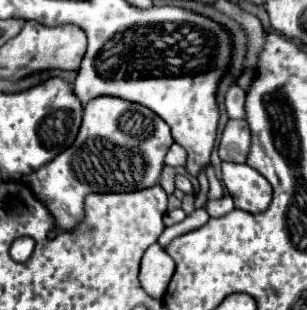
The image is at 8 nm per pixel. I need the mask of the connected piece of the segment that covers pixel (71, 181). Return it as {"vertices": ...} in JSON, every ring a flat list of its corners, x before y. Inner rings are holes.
{"vertices":[[113,97,89,101,83,109,81,129,73,145,51,163,25,177,25,183,55,219,55,229,49,235,55,237,57,233,73,231,83,221,83,201,89,193,127,193,157,185,165,153,171,145,173,137,169,125,147,107],[103,143,123,151,123,165,97,165,97,149,103,149]]}

